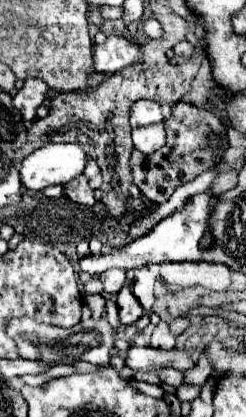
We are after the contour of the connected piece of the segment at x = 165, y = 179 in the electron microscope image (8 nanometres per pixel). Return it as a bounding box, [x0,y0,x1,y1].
[130,102,224,204]

